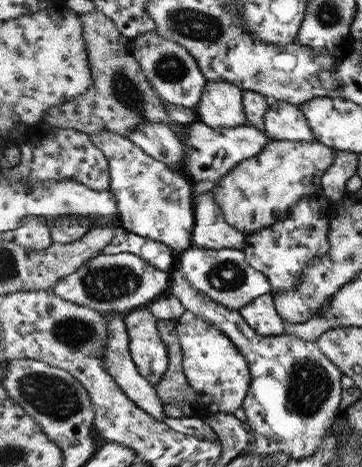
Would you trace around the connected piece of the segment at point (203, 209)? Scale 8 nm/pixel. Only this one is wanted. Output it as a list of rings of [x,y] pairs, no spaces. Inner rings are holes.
[[[209,180],[193,184],[192,202],[195,203],[195,213],[191,246],[209,250],[229,248],[243,251],[247,234],[227,224],[222,209],[211,192],[215,185],[217,182]]]

